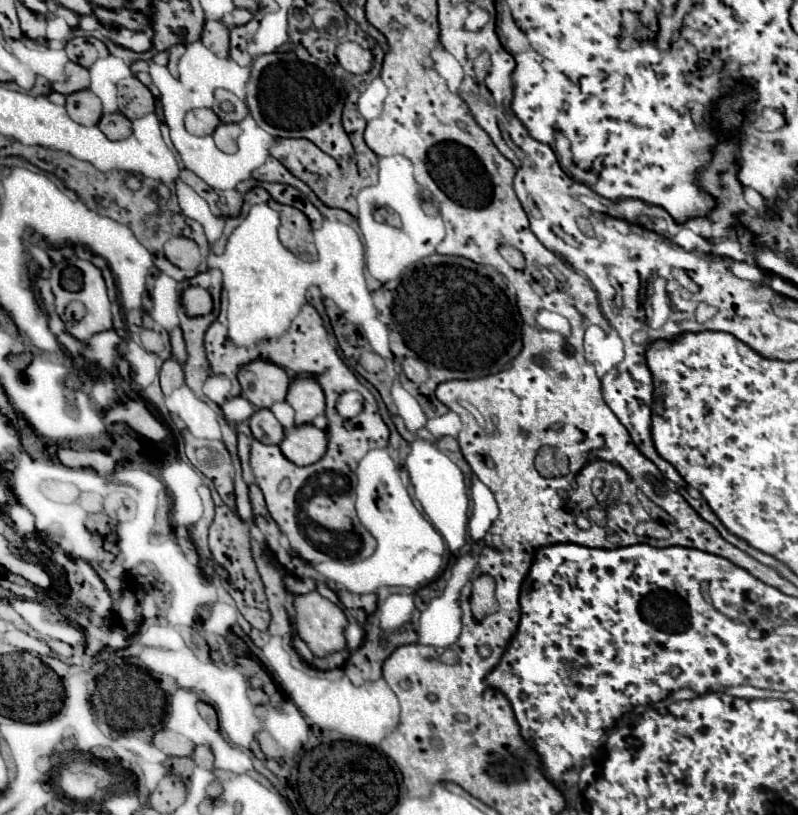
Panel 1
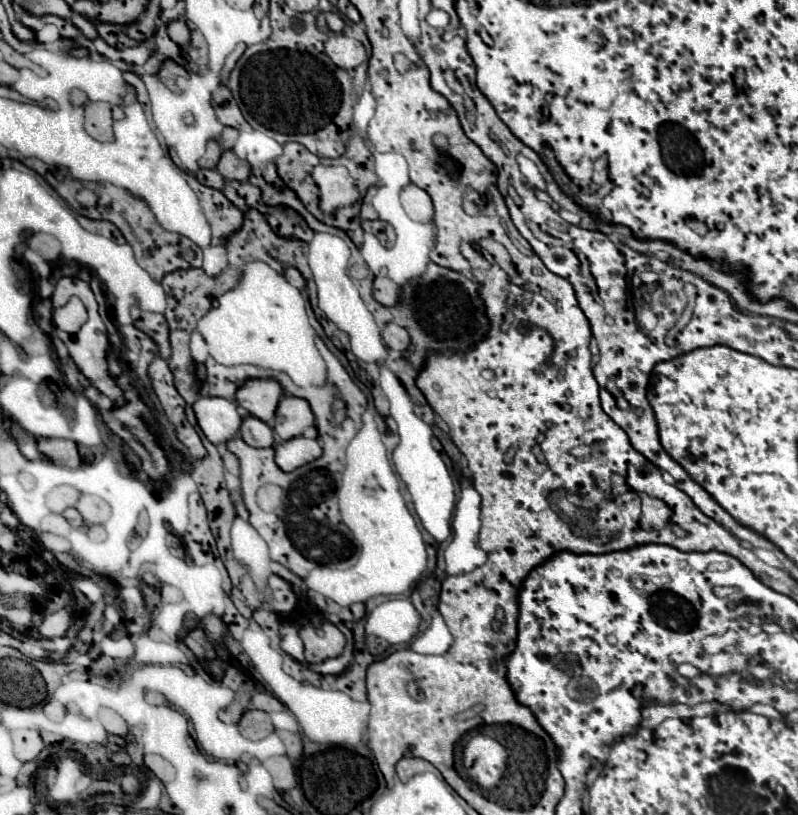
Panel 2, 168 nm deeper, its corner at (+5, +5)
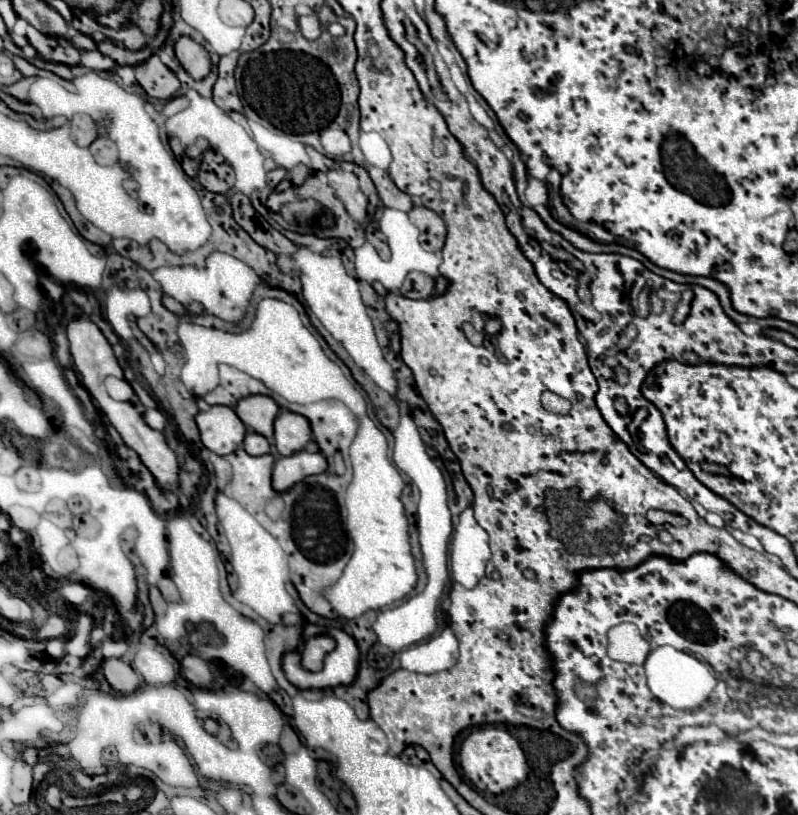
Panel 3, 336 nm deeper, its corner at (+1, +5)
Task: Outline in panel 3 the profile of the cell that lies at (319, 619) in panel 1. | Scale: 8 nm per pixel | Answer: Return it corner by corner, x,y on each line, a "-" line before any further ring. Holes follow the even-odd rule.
315,635
307,639
301,651
301,667
307,671
321,669
325,655
333,649
335,649
335,641
329,635

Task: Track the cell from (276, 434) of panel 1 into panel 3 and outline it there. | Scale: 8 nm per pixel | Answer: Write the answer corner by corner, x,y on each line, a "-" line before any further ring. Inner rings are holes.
249,431
249,433
245,435
243,449
245,449
249,455
257,457
257,455
265,455
265,453
269,453
271,445
269,445
269,441
267,441
265,437
261,437
259,433
253,433
253,431

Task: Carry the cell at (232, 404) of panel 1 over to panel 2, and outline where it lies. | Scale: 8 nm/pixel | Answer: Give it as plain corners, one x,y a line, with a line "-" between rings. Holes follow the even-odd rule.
199,397
193,403
193,409
203,433
211,443
219,445
239,433
241,415
237,413
235,401
223,397

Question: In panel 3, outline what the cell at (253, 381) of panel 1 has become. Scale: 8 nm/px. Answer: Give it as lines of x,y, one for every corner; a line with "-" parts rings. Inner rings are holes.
249,395
237,403
235,413
245,423
247,429
273,441
273,423
279,413
279,407
271,397

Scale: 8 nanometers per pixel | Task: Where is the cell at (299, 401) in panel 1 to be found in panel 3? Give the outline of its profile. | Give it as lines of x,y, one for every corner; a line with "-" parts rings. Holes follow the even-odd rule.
281,411
275,421
275,447
281,457
305,449
311,439
309,421
291,411

